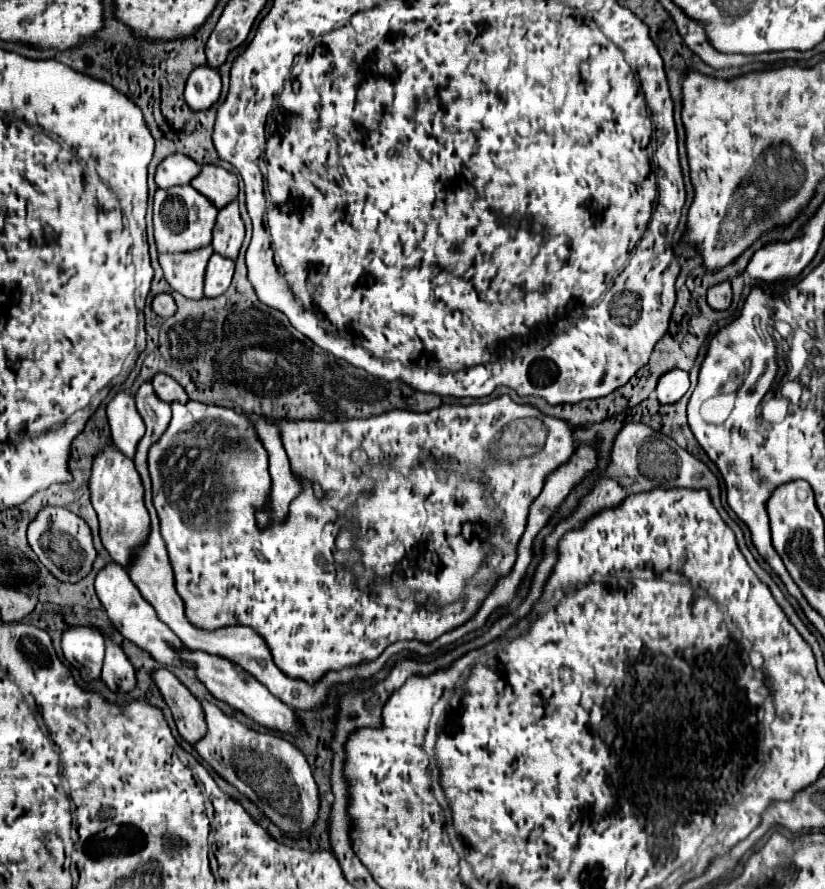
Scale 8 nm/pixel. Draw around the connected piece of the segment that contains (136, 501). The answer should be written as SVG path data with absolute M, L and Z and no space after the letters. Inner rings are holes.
M114 444L102 448L92 462L92 476L90 476L90 500L100 520L100 538L104 548L110 552L112 560L126 568L132 548L144 544L150 532L150 516L144 506L144 490L140 476L134 468L134 462L122 454Z

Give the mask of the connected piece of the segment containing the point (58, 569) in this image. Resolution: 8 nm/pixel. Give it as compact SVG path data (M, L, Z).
M46 506L42 508L36 518L28 524L28 544L40 558L40 562L62 582L78 582L82 580L96 558L96 550L92 544L88 524L66 508Z

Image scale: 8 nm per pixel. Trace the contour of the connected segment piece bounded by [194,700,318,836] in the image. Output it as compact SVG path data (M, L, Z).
M200 700L206 716L206 734L194 750L232 786L246 794L278 828L292 836L310 828L318 816L318 788L304 754L286 738L256 732L226 716L216 704Z

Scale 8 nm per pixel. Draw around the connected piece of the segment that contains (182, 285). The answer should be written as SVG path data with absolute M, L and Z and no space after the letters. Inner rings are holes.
M204 246L192 252L160 254L160 266L164 270L166 282L190 300L200 300L204 296L204 270L208 258L214 254L212 246Z

